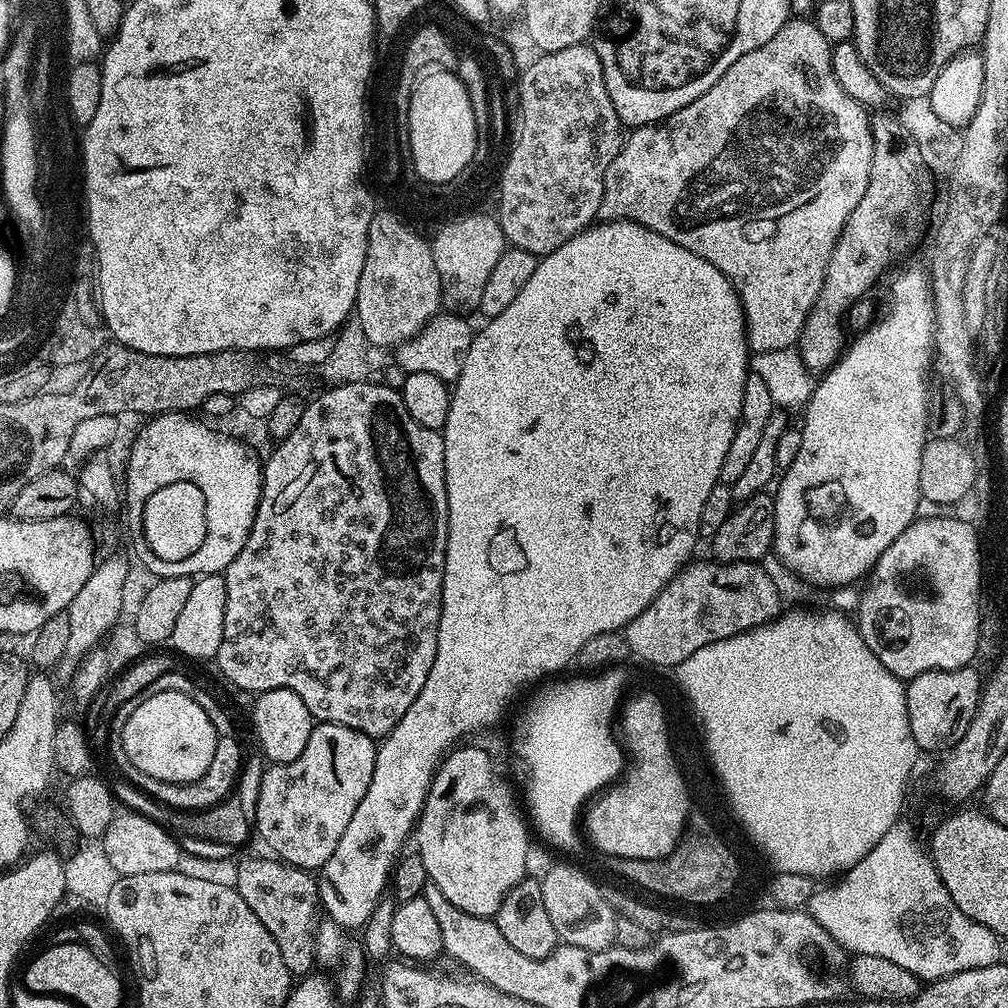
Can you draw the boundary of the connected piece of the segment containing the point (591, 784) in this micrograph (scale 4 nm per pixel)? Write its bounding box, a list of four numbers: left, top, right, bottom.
[514,666,629,858]

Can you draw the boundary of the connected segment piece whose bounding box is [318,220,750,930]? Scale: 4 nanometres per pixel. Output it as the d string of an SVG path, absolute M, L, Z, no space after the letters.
M605 220L593 223L574 238L570 238L570 242L558 246L558 250L554 250L537 263L534 274L530 277L530 282L526 282L526 286L522 286L518 298L514 298L514 302L510 302L510 306L506 306L506 310L502 310L502 314L491 317L485 324L488 325L481 332L479 329L473 335L470 350L466 350L466 362L462 362L462 374L458 374L454 387L451 389L450 414L446 418L442 429L444 469L446 470L446 498L448 499L448 537L446 538L446 562L444 563L442 602L440 603L440 621L438 622L438 650L434 654L434 666L430 666L430 678L426 678L426 686L422 686L422 690L418 690L418 698L414 698L410 710L406 710L406 714L402 714L402 718L394 726L394 730L379 741L370 786L366 786L366 794L362 794L362 802L358 802L358 810L354 810L354 818L350 818L350 826L346 826L346 834L342 834L342 842L338 842L338 847L334 849L334 854L330 854L330 858L324 864L322 869L324 877L321 875L318 880L320 903L323 911L328 911L325 912L327 919L339 924L345 930L353 930L352 928L356 928L356 930L363 929L364 923L370 918L370 914L374 914L374 910L379 906L386 889L389 887L396 863L405 851L404 843L407 840L409 843L416 827L416 822L420 818L420 811L424 809L426 794L430 790L436 769L439 768L449 749L459 745L463 741L460 739L463 736L470 735L471 732L480 732L483 728L494 727L507 714L508 707L523 694L524 688L530 687L531 684L537 683L536 685L539 685L541 682L560 674L555 674L555 672L562 671L568 663L571 665L575 661L578 650L582 650L582 646L586 646L586 642L590 642L590 638L594 638L597 634L620 632L627 629L628 624L634 622L634 618L638 618L654 602L654 598L658 593L680 572L680 569L693 559L692 551L696 548L696 540L698 541L700 523L702 522L702 506L706 506L706 498L710 494L710 490L714 490L714 486L721 483L722 461L726 458L726 450L730 450L730 442L734 442L736 424L740 421L740 415L742 414L742 398L746 390L746 378L750 375L750 368L748 368L750 349L748 347L748 335L744 329L744 311L734 286L726 278L726 274L722 274L722 270L718 270L718 266L706 262L706 258L686 250L686 246L678 246L678 242L670 242L670 238L662 238L662 234L658 234L641 224L636 224L632 220Z

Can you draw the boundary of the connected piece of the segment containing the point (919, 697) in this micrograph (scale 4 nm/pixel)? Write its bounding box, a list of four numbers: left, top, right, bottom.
[904,666,982,753]

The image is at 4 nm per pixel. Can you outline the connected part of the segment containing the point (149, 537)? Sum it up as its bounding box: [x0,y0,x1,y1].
[143,480,206,561]

